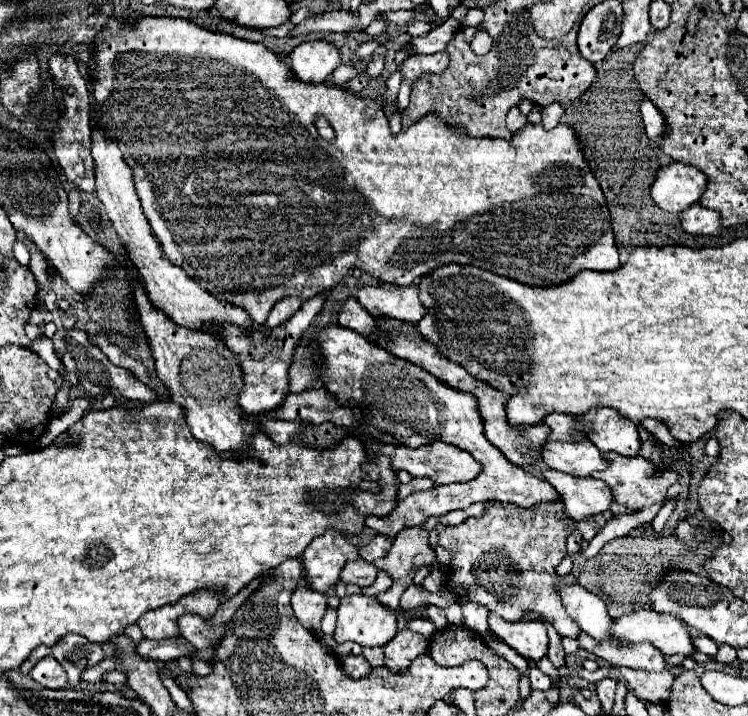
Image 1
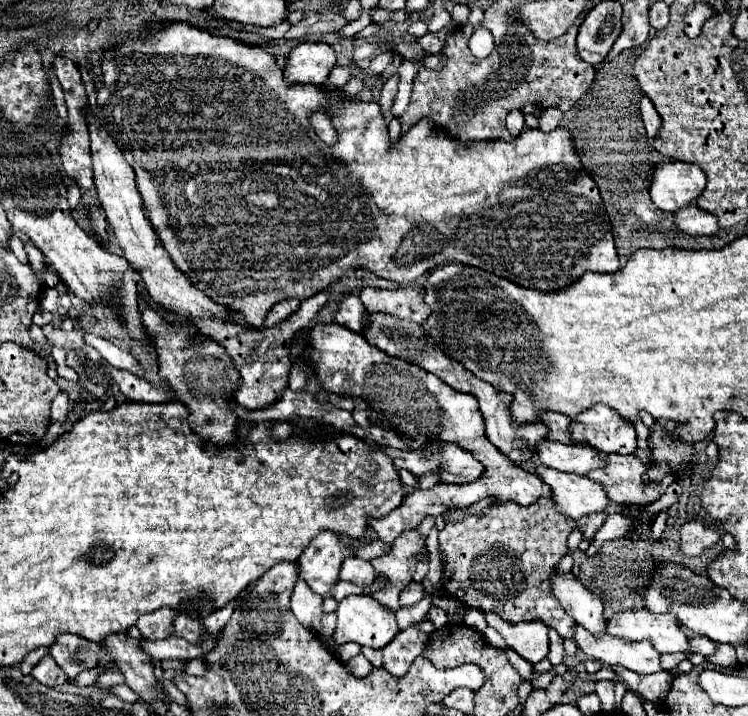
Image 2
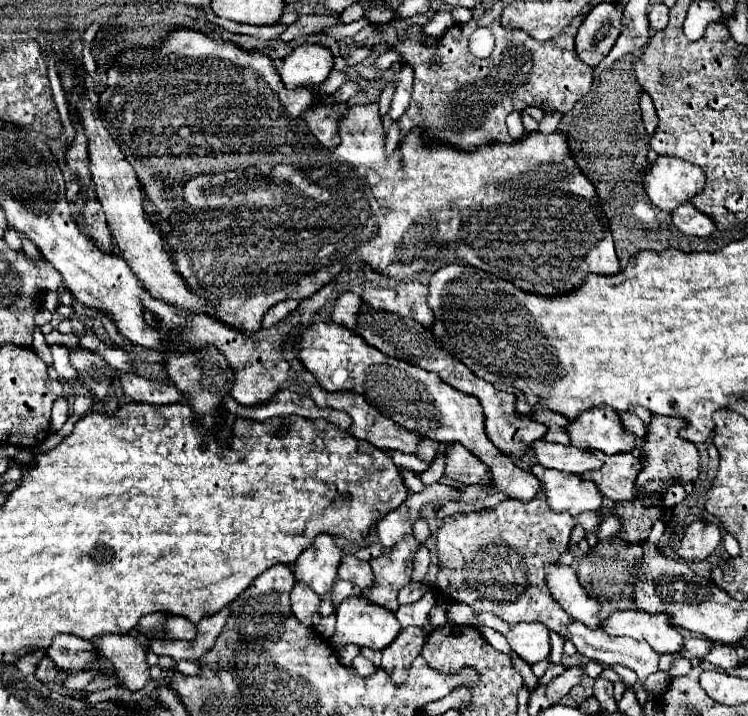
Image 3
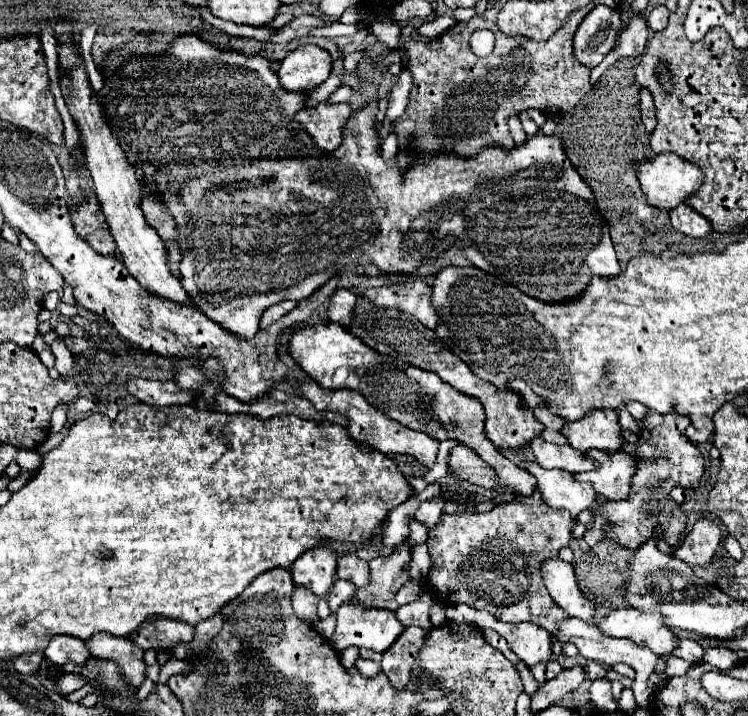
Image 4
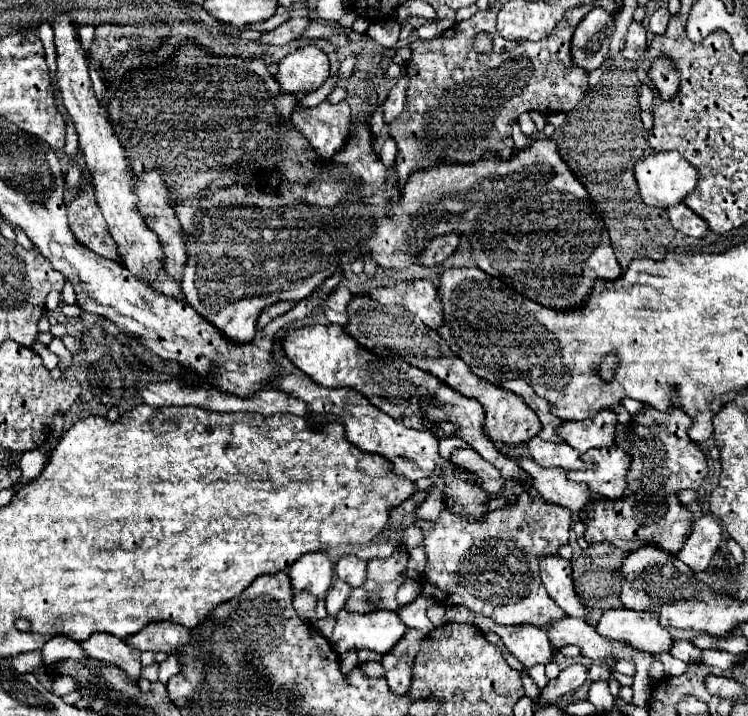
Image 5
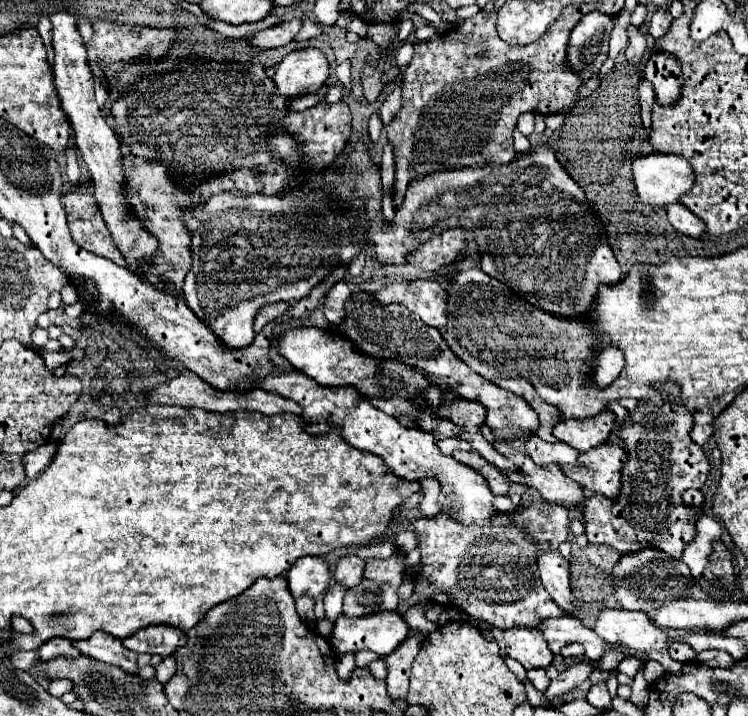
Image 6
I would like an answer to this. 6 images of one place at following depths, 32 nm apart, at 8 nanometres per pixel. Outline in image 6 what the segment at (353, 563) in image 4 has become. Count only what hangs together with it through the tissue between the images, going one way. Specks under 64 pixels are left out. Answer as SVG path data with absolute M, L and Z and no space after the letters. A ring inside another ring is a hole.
M344 556L338 560L336 564L336 570L334 570L334 578L348 586L348 588L354 588L362 582L364 578L364 560L360 560L358 556Z

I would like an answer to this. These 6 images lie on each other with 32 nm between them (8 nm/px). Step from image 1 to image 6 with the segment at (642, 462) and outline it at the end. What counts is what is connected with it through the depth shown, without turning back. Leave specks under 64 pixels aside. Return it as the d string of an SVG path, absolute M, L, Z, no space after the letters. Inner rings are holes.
M606 444L580 454L580 464L584 466L562 470L568 474L568 478L584 484L584 488L604 494L606 498L616 498L622 492L622 468L626 460L626 450Z

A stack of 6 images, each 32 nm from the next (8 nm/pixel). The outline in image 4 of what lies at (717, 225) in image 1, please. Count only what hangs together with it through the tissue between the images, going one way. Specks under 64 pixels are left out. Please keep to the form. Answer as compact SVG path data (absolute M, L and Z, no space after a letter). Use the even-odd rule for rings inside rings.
M680 204L680 208L674 208L670 212L670 220L676 230L694 238L704 238L712 232L712 224L688 204Z

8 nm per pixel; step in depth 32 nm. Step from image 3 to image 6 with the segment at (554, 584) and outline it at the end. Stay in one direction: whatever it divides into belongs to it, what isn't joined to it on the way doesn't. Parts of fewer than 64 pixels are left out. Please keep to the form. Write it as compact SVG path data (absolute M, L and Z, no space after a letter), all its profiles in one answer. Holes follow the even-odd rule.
M558 550L538 552L538 570L544 588L552 596L552 600L570 616L578 616L580 610L572 596L570 586L570 562L562 558Z

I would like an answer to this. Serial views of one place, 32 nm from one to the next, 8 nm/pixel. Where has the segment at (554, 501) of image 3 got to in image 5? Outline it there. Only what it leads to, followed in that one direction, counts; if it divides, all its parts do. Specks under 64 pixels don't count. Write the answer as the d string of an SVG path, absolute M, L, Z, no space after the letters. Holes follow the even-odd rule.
M518 458L518 466L534 478L534 488L540 496L554 506L568 508L572 514L588 508L594 502L594 496L586 484L574 482L568 478L566 470L560 468L542 468L534 460Z

